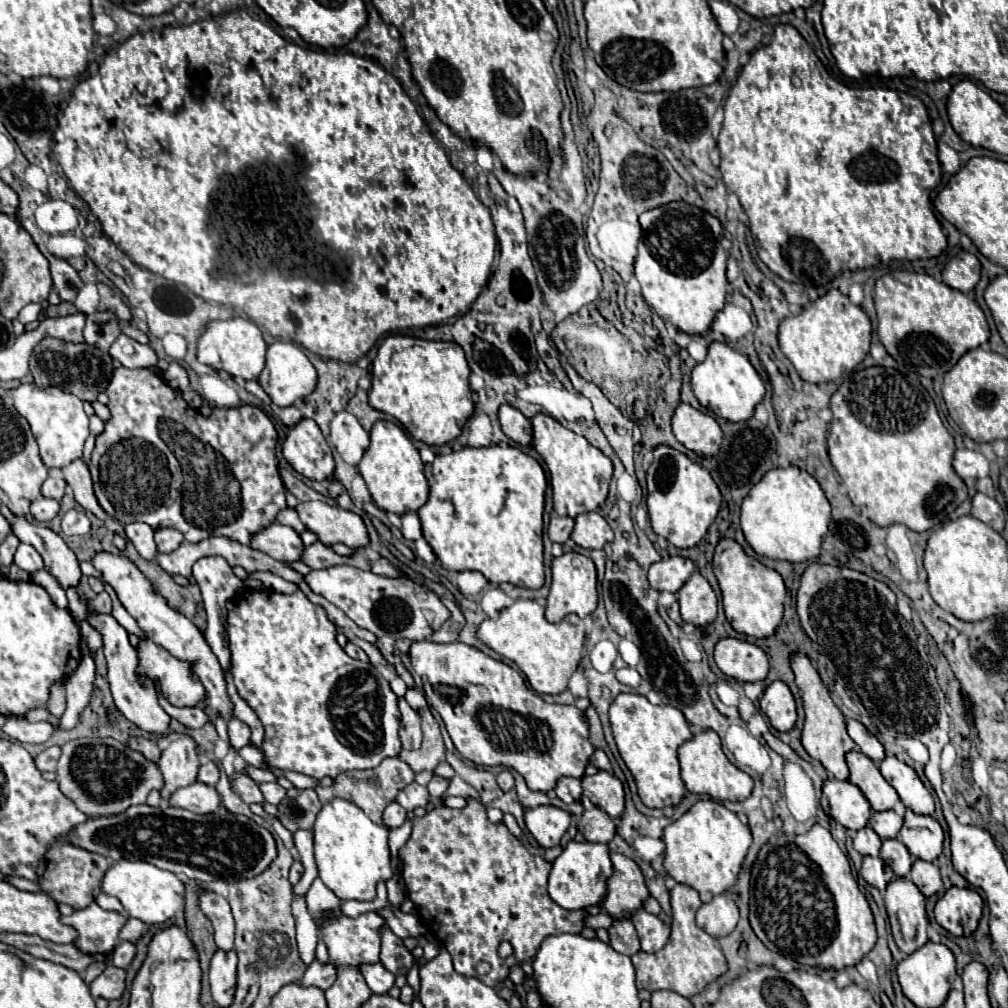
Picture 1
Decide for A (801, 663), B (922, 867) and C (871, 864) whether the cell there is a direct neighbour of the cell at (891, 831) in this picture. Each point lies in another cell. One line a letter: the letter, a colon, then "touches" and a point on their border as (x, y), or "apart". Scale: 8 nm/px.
A: apart
B: apart
C: apart

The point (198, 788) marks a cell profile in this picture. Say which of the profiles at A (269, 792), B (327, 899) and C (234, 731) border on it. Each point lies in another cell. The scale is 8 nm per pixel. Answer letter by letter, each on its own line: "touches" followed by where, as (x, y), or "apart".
A: apart
B: apart
C: apart

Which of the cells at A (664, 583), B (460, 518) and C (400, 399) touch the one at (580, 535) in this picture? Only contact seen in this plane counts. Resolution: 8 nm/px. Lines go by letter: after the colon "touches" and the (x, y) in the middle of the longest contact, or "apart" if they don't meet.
A: apart
B: apart
C: apart

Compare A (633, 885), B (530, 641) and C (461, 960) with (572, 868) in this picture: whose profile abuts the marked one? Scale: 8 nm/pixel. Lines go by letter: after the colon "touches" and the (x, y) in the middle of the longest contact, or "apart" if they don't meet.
A: touches (610, 875)
B: apart
C: touches (553, 899)

